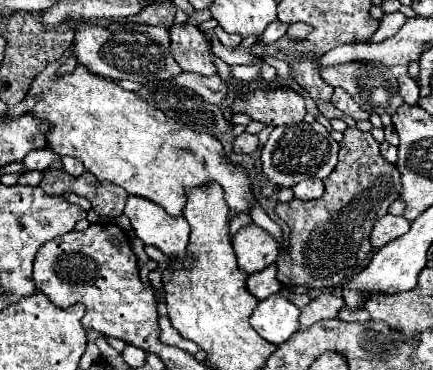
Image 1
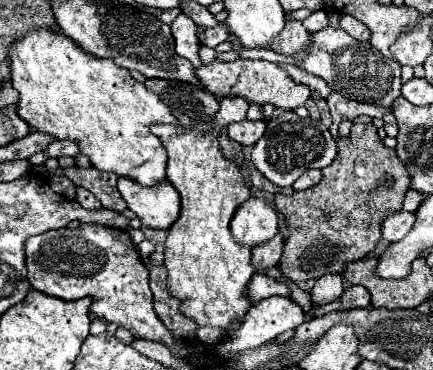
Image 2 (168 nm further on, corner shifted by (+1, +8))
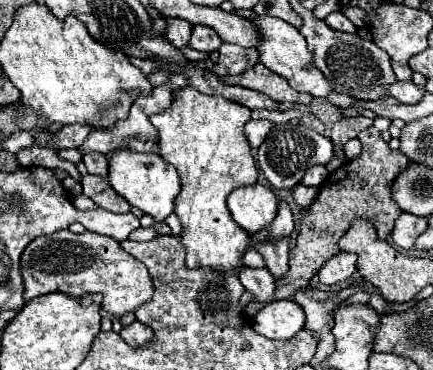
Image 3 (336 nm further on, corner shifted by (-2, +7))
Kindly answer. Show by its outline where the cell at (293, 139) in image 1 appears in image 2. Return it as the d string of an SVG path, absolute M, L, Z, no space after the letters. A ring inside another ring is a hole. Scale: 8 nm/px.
M291 110L277 112L267 122L265 134L259 138L259 142L253 148L251 160L253 166L273 184L277 186L293 186L293 182L311 168L325 168L329 166L337 156L337 146L333 136L329 134L329 128L317 120L317 118L301 118Z

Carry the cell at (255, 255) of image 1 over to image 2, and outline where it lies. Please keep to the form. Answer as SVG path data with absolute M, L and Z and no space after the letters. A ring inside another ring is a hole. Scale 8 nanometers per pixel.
M251 196L237 208L231 220L231 234L239 244L255 248L277 234L277 222L277 212L267 202Z

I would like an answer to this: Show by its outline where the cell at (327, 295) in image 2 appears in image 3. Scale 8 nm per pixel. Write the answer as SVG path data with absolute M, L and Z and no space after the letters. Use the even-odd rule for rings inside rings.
M340 251L322 265L322 269L318 271L318 277L320 277L322 285L336 285L340 281L346 281L354 271L356 271L354 253Z

